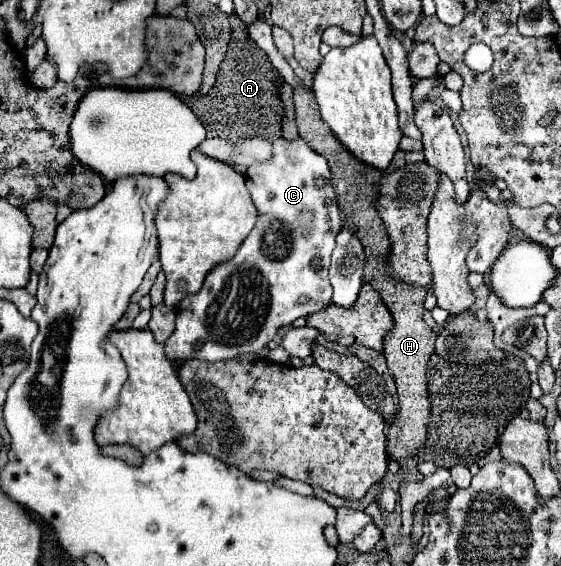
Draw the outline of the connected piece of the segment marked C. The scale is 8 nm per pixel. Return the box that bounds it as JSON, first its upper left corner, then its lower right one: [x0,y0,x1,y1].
[166,139,342,363]

